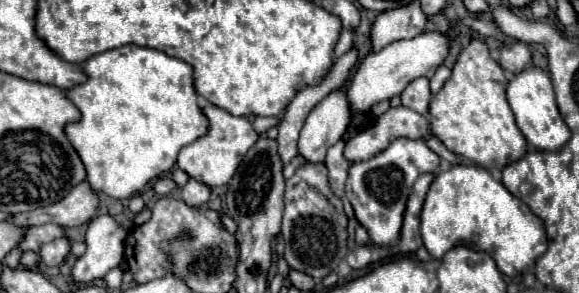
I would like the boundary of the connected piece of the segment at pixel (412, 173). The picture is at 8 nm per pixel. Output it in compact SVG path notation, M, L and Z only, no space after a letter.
M399 137L379 155L351 165L345 183L345 197L353 205L355 217L367 229L371 243L375 247L387 247L399 243L403 213L415 179L423 173L437 171L439 163L441 163L439 155L433 153L423 139L413 141L407 137Z

